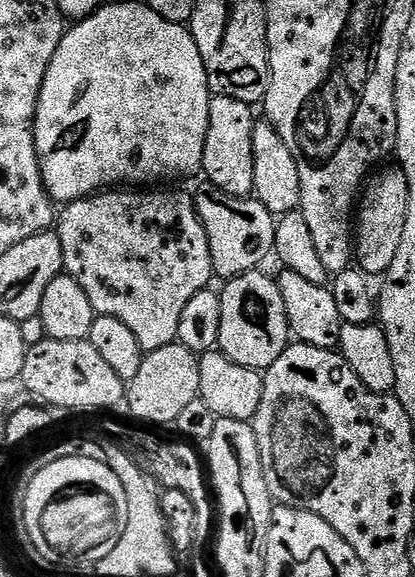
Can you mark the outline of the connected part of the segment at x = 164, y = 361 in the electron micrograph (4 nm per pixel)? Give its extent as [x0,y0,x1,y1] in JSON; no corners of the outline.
[126,342,200,425]

